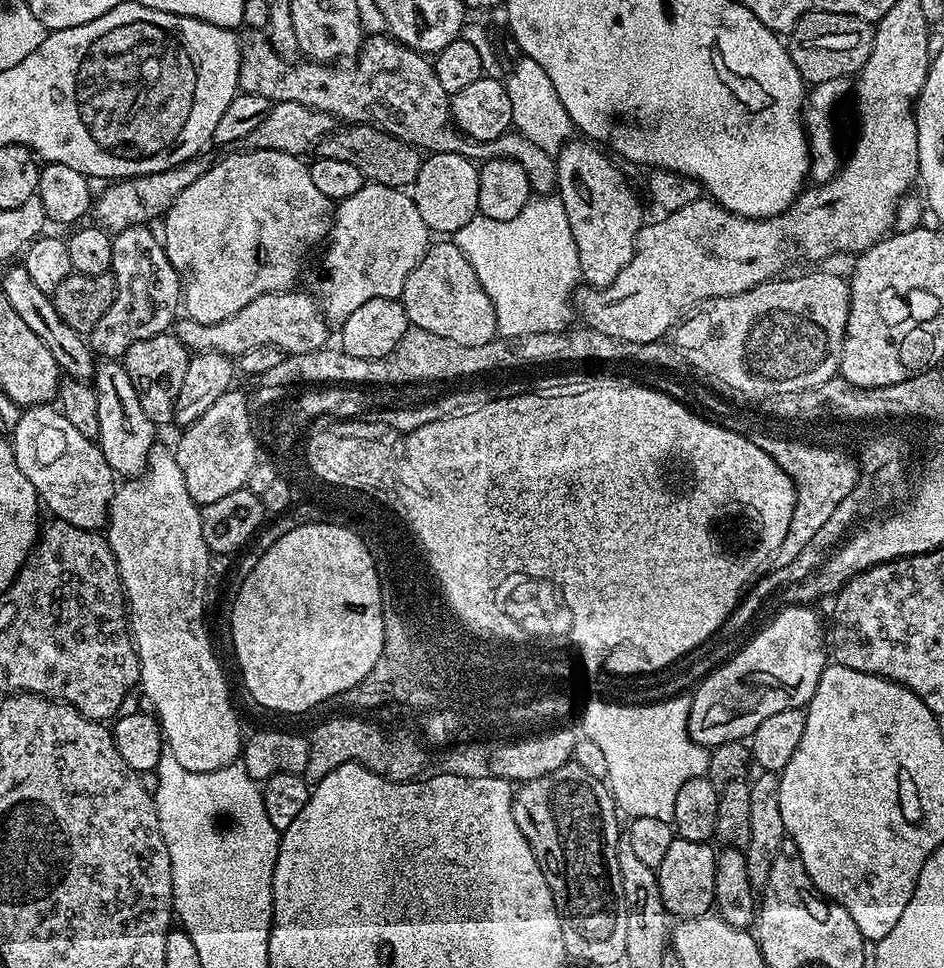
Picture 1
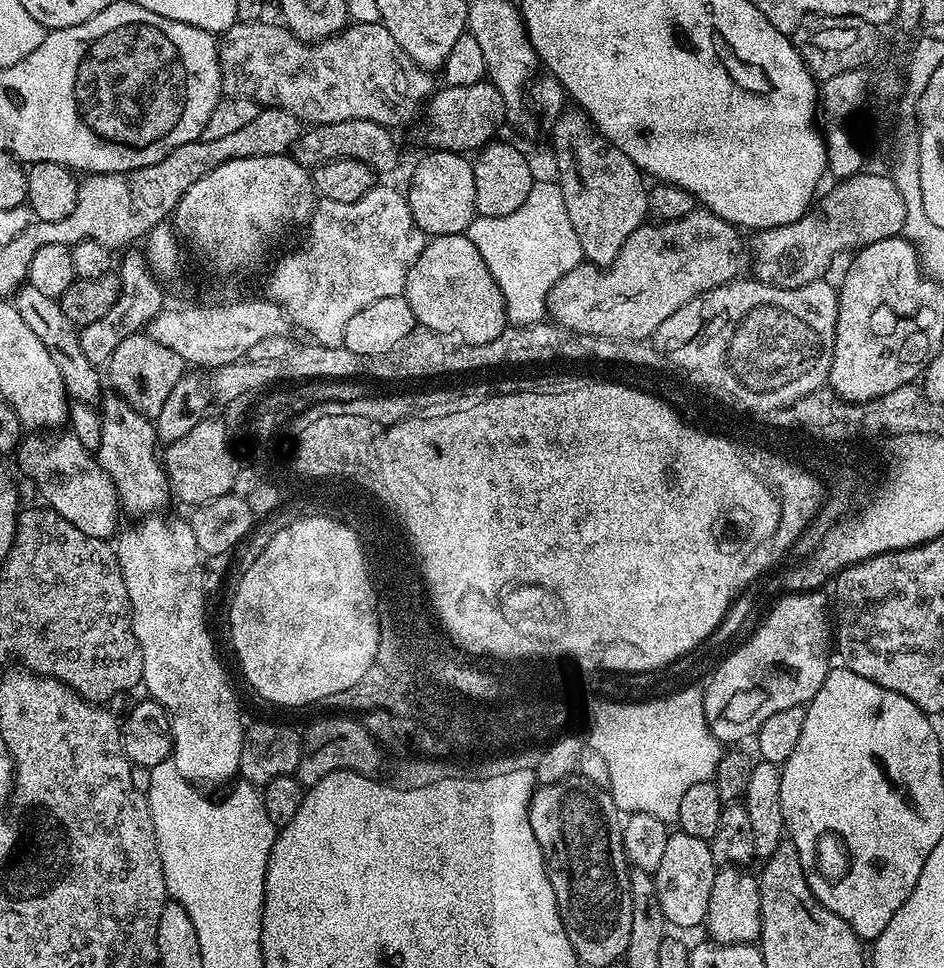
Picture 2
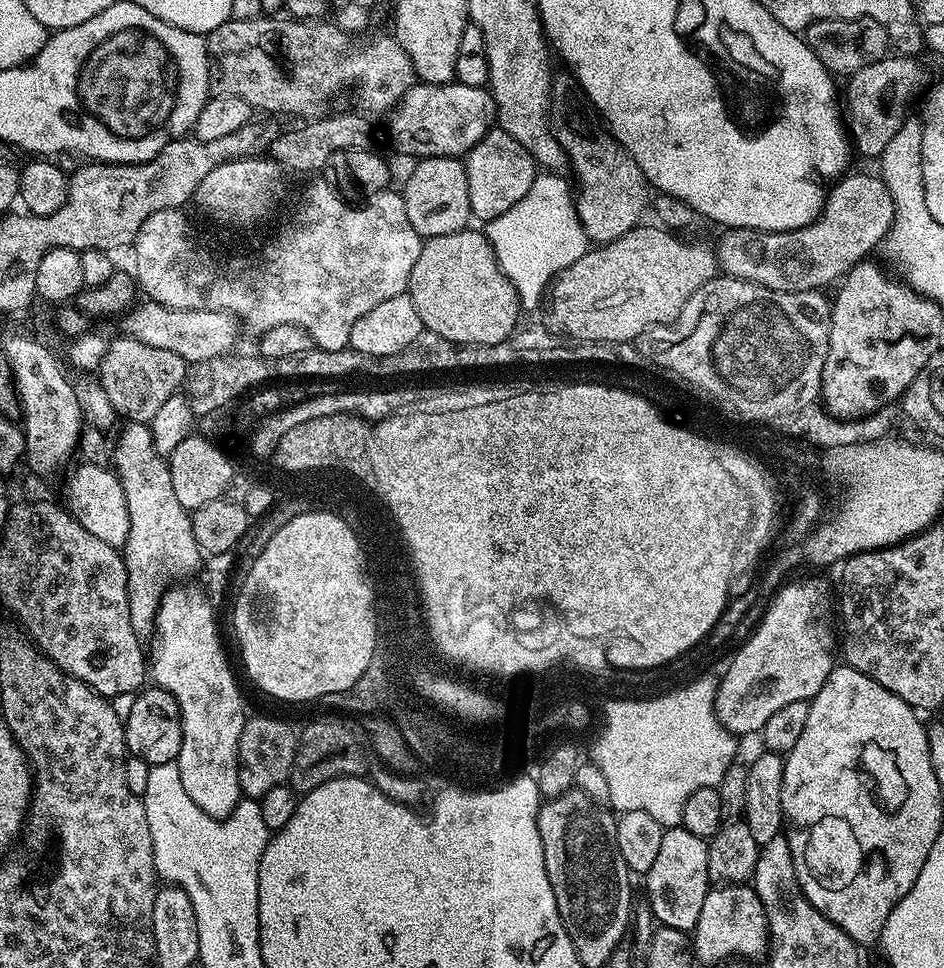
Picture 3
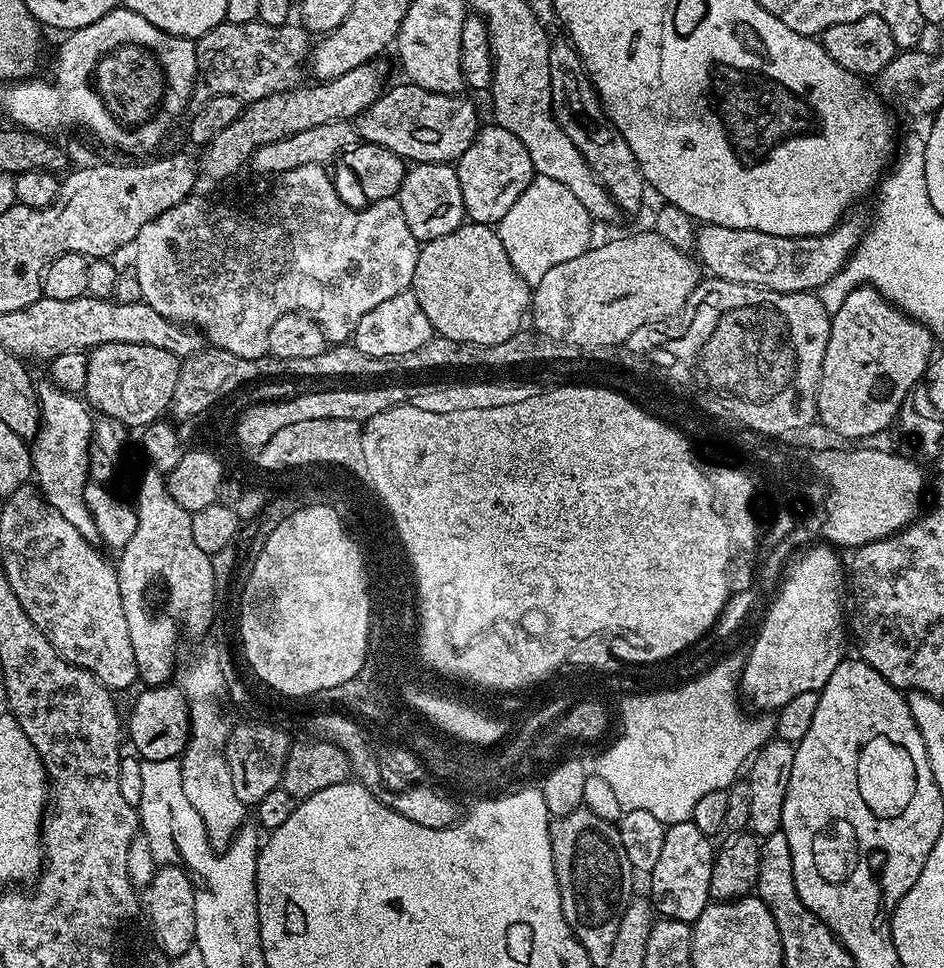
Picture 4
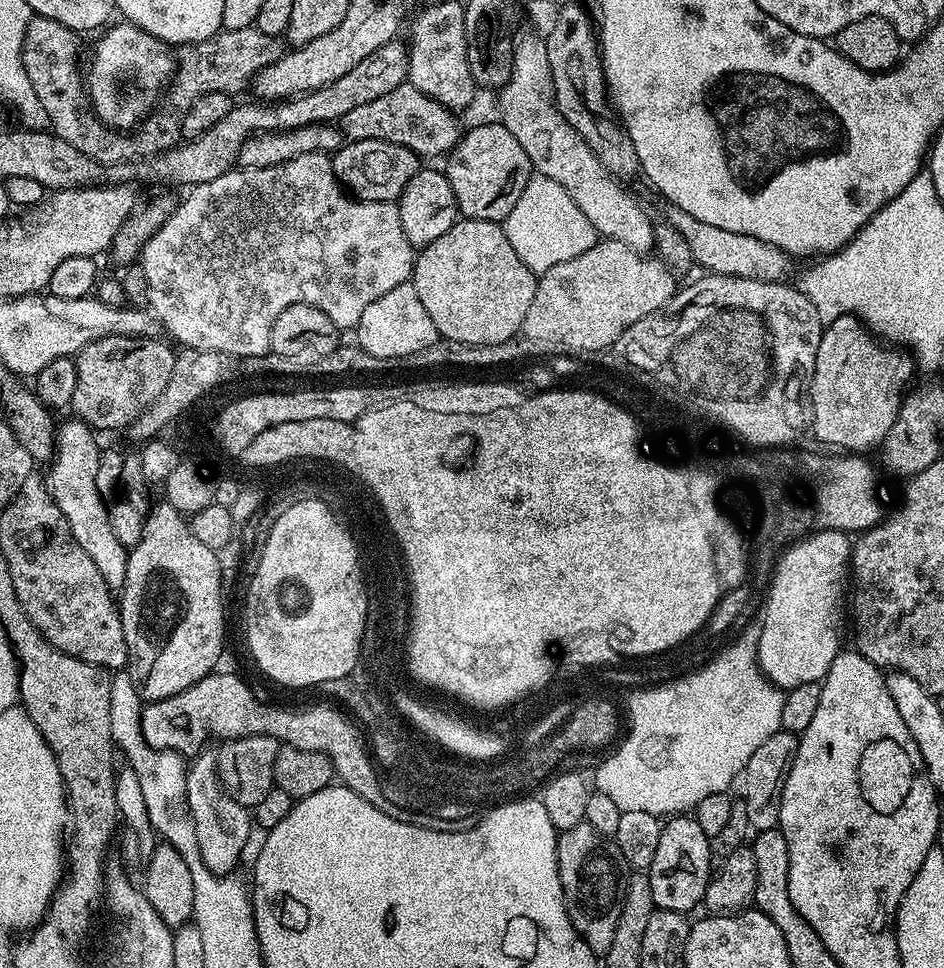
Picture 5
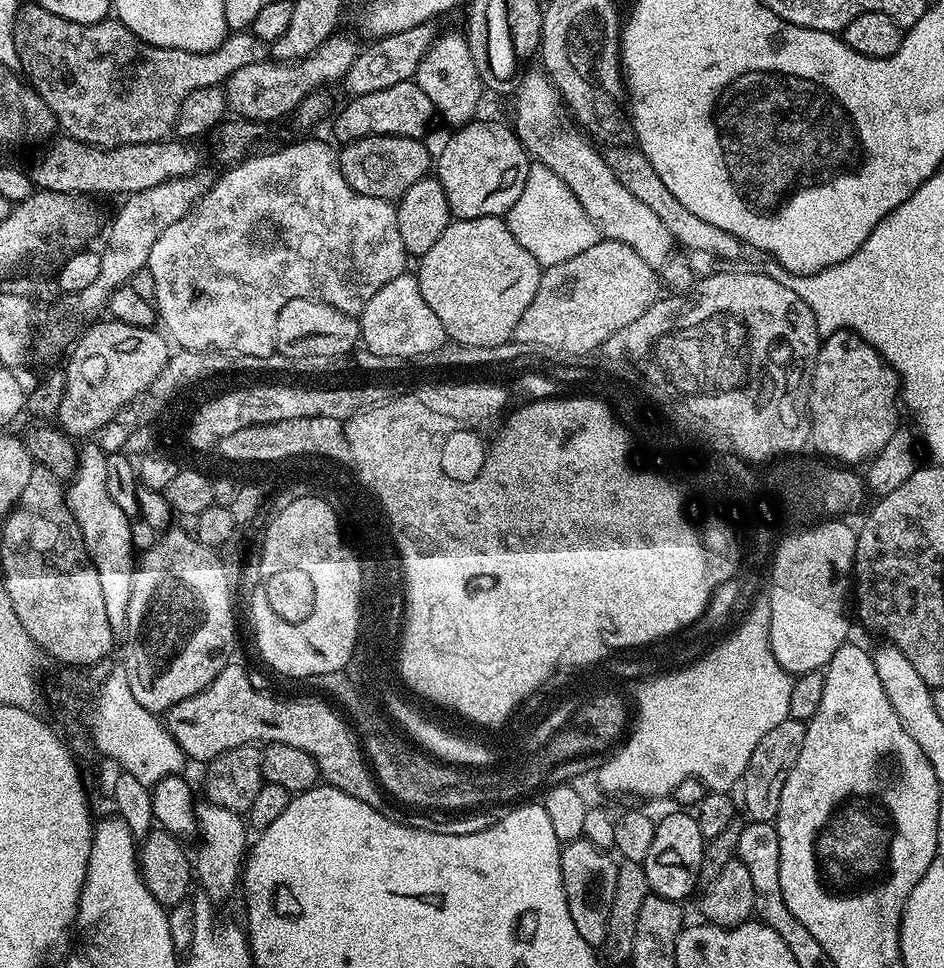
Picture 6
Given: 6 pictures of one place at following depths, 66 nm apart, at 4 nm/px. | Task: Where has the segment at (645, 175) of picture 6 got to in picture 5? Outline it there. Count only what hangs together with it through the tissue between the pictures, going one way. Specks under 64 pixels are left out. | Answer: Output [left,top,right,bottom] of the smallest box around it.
[663,203,793,284]

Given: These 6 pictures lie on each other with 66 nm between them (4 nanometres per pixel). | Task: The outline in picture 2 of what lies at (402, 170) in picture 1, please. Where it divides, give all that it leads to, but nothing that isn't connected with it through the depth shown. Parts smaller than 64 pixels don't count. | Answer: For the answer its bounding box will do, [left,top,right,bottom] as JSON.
[290,120,400,174]

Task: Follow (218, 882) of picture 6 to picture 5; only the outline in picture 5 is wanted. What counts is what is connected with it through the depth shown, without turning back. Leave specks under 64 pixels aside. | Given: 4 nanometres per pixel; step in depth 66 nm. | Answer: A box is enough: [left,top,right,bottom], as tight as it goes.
[186,751,254,876]

